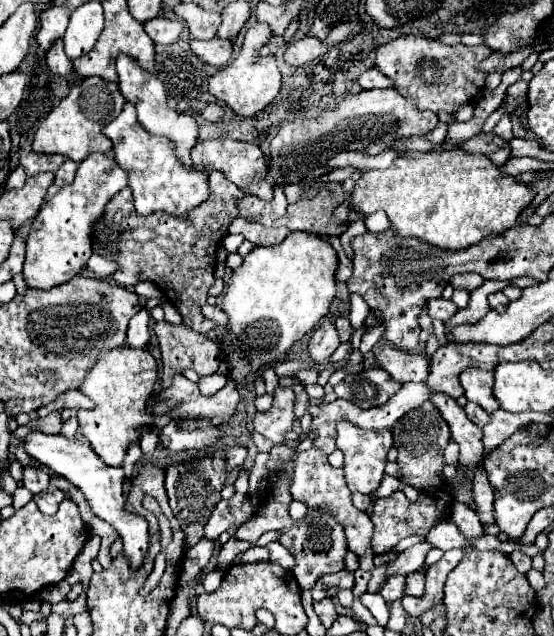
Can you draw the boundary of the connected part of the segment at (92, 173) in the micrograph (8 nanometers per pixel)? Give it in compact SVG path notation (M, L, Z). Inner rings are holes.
M90 155L78 165L74 183L60 189L38 213L32 223L32 229L26 237L26 263L24 263L24 281L30 289L52 289L56 285L68 283L80 269L86 267L86 261L92 255L92 223L102 217L108 201L124 189L128 177L114 163L112 155Z

